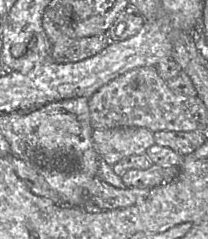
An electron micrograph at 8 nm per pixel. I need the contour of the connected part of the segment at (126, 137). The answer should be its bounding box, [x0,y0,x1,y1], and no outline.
[93,127,155,166]

